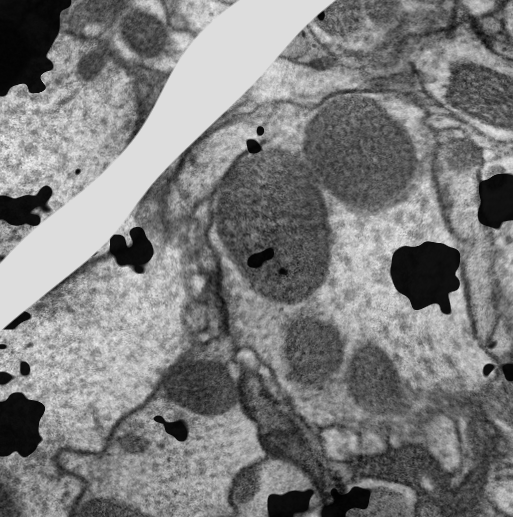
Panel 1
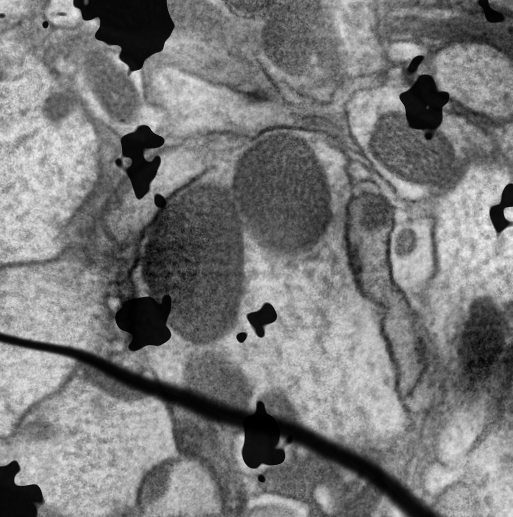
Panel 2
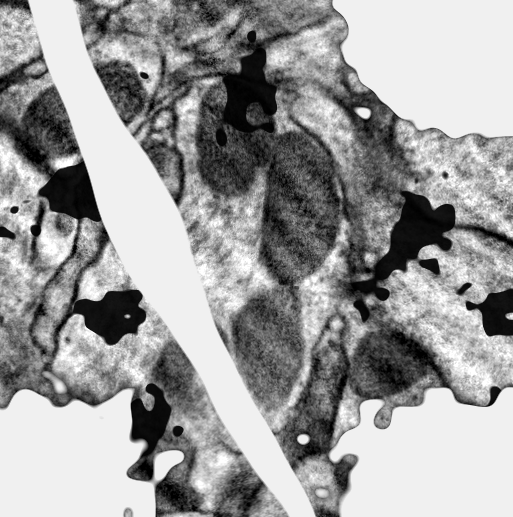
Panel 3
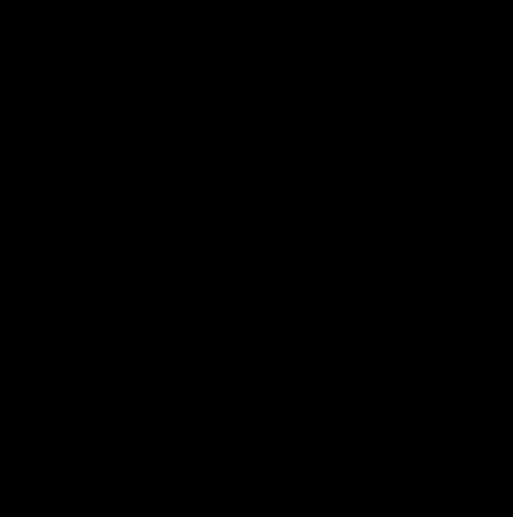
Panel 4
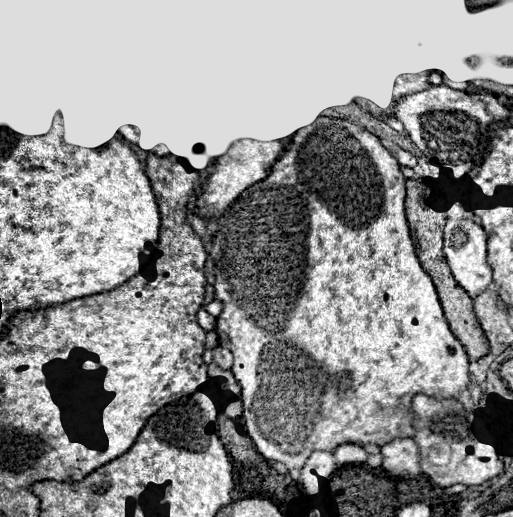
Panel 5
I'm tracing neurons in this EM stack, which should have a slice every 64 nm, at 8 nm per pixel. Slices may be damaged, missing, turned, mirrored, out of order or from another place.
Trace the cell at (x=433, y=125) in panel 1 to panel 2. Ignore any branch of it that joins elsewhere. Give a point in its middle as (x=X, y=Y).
(x=355, y=170)

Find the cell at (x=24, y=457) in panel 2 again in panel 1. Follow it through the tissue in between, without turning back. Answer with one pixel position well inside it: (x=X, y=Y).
(x=162, y=485)

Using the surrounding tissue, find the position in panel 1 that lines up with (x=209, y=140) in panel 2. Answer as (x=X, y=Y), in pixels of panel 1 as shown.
(x=277, y=108)

